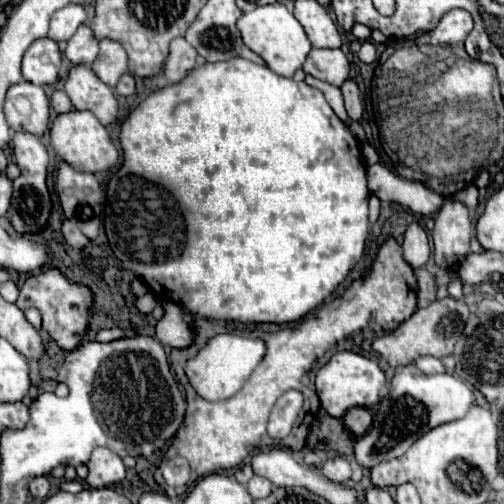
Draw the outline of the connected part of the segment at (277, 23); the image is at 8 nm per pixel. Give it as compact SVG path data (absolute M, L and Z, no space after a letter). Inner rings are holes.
M280 2L268 4L268 6L260 6L254 8L252 12L246 12L240 16L238 20L238 30L242 34L244 44L256 52L258 56L262 56L266 60L266 64L280 76L292 78L294 72L298 68L302 68L312 44L302 28L302 24L294 18L294 14Z

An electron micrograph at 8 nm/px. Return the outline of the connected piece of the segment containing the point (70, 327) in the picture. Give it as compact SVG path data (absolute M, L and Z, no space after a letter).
M46 270L36 276L28 276L24 286L20 288L20 296L16 306L26 310L30 306L38 308L42 314L42 330L54 340L60 348L72 350L80 344L88 326L88 308L92 304L92 292L86 286L70 284L58 270Z

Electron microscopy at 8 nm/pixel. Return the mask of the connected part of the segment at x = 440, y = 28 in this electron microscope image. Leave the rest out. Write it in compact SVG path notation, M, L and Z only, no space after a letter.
M460 8L450 10L448 14L442 16L440 24L432 30L432 44L438 46L464 44L470 30L472 30L472 16Z

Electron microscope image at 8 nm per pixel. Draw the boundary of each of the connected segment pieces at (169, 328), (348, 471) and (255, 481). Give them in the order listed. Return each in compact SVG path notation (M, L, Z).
M162 302L164 316L156 322L156 338L172 348L186 348L192 344L192 330L184 322L182 306L176 302Z
M336 456L336 458L328 458L324 468L322 468L324 476L332 482L338 482L338 484L344 484L346 480L350 480L352 476L352 468L350 468L350 462L342 456Z
M252 476L250 482L246 484L246 488L248 488L248 492L250 492L252 498L264 498L264 496L268 496L268 492L272 492L270 480L260 478L260 476Z

